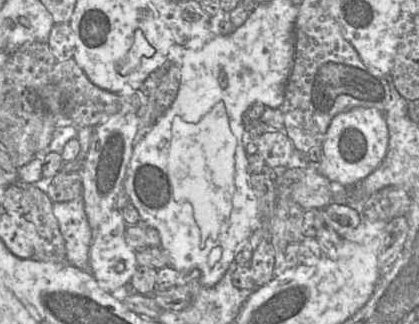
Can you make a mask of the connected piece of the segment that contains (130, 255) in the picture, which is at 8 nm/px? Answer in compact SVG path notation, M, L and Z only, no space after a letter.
M123 186L117 196L115 208L99 228L93 232L89 251L89 271L99 285L110 293L129 283L139 266L136 252L129 246L125 238L127 224L123 218L122 209L128 202L128 193Z

